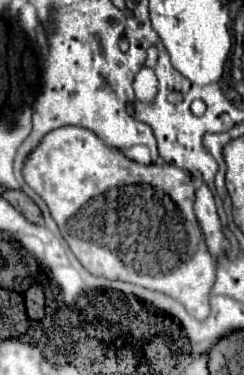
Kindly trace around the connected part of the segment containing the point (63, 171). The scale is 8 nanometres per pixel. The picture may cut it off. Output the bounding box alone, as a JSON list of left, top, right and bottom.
[24,126,216,320]

